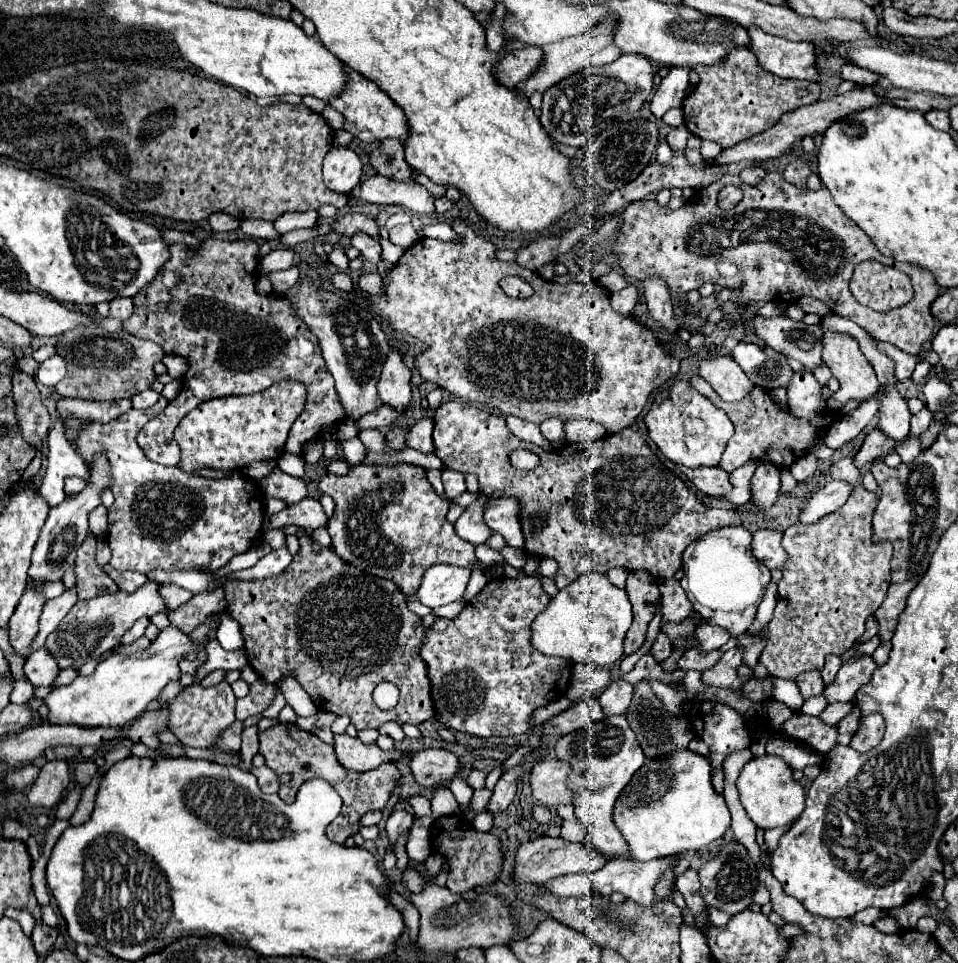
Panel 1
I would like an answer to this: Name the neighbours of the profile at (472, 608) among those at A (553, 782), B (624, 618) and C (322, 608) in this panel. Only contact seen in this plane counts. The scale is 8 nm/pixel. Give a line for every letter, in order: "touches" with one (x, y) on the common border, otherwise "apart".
A: apart
B: touches (538, 650)
C: touches (427, 673)

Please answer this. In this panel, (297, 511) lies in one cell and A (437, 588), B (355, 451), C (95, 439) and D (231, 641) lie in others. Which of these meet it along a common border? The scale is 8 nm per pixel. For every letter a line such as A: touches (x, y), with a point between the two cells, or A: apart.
A: apart
B: apart
C: touches (262, 524)
D: apart

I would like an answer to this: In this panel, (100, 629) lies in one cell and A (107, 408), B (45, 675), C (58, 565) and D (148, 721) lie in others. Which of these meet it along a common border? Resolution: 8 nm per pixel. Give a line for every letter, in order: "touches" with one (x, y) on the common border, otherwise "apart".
A: apart
B: touches (53, 658)
C: apart
D: apart

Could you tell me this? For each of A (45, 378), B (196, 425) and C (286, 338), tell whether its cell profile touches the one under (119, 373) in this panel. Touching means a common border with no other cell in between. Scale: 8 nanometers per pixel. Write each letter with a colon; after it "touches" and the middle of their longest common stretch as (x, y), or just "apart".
A: touches (65, 366)
B: apart
C: touches (146, 339)

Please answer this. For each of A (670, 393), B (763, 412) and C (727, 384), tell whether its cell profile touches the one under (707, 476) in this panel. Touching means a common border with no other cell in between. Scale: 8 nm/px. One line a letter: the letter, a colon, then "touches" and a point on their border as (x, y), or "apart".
A: touches (696, 466)
B: touches (723, 469)
C: apart

